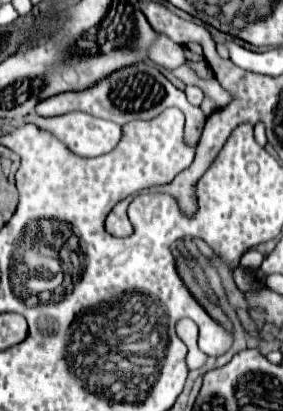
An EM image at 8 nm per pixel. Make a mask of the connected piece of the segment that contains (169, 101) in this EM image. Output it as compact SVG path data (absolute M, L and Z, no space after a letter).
M137 62L137 64L125 66L121 70L115 70L107 78L95 82L93 86L89 86L81 92L63 92L63 94L51 96L51 98L43 100L41 104L37 104L37 114L59 116L59 114L67 114L73 110L81 110L81 112L89 112L93 116L101 116L105 120L113 120L123 126L131 120L151 120L151 118L159 116L169 106L177 106L185 114L185 118L187 118L185 138L189 144L195 144L201 136L203 126L205 126L203 112L199 108L191 106L187 102L185 92L175 88L157 68L149 66L147 62Z

